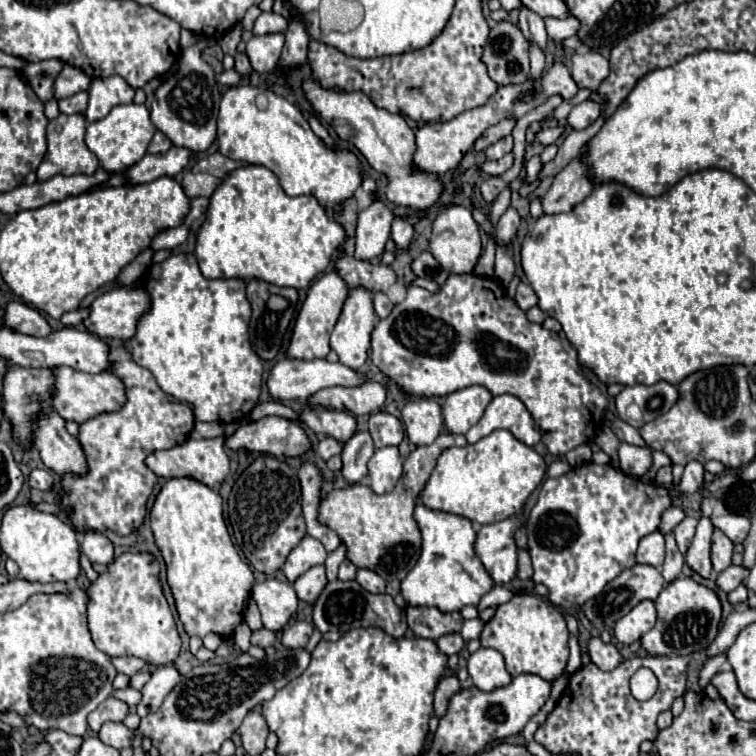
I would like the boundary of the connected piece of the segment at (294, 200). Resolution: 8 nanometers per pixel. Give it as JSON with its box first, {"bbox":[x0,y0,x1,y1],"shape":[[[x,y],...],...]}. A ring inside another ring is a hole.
{"bbox":[196,164,344,288],"shape":[[[248,164],[228,172],[210,196],[206,220],[196,236],[196,258],[206,278],[260,278],[276,286],[308,288],[328,268],[342,242],[344,228],[328,216],[314,196],[288,196],[268,168]]]}

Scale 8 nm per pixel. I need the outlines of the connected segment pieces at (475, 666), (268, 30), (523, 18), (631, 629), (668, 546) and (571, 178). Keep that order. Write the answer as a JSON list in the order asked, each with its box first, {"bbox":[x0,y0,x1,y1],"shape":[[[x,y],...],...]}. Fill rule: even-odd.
[{"bbox":[468,648,512,692],"shape":[[[480,648],[468,658],[468,672],[474,686],[482,692],[504,688],[512,682],[512,676],[506,672],[504,658],[492,648]]]},{"bbox":[252,14,288,36],"shape":[[[260,14],[252,34],[254,36],[264,36],[264,34],[276,34],[276,32],[286,32],[288,20],[280,14]]]},{"bbox":[520,6,548,48],"shape":[[[526,6],[520,8],[520,30],[522,30],[522,34],[524,34],[528,40],[536,42],[540,48],[546,46],[548,34],[546,34],[544,20],[542,20],[542,16],[538,16],[536,12],[532,12],[532,10],[526,8]]]},{"bbox":[614,600,656,644],"shape":[[[642,600],[638,606],[634,606],[624,618],[620,618],[614,626],[616,640],[622,644],[638,642],[648,630],[652,630],[656,624],[656,608],[652,600]]]},{"bbox":[662,534,684,584],"shape":[[[674,534],[665,535],[665,553],[662,576],[668,584],[668,582],[672,582],[672,578],[678,578],[682,574],[682,566],[684,566],[684,556],[680,554],[680,550],[674,542]]]},{"bbox":[542,158,594,214],"shape":[[[574,158],[564,170],[554,176],[550,190],[542,200],[544,214],[562,214],[570,212],[578,202],[592,194],[594,184],[588,180],[588,168]]]}]

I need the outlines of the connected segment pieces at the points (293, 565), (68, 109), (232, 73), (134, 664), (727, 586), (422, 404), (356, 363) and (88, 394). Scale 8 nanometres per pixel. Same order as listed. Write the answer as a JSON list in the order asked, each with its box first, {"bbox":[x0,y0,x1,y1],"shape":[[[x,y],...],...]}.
[{"bbox":[284,536,326,582],"shape":[[[304,536],[298,546],[288,554],[286,564],[284,564],[284,574],[290,582],[294,582],[298,576],[302,576],[306,570],[310,570],[312,566],[324,564],[326,560],[326,550],[322,546],[320,540],[312,538],[312,536]]]},{"bbox":[58,92,88,114],"shape":[[[78,92],[74,96],[58,100],[62,114],[82,114],[86,110],[86,104],[88,104],[88,92]]]},{"bbox":[218,70,244,86],"shape":[[[228,70],[228,72],[222,72],[222,74],[218,76],[218,82],[224,84],[224,86],[236,86],[236,84],[240,84],[242,80],[244,80],[244,76],[238,74],[236,70]]]},{"bbox":[112,658,146,676],"shape":[[[112,658],[112,664],[116,666],[118,672],[128,674],[128,676],[140,672],[146,666],[146,662],[142,658]]]},{"bbox":[716,566,750,592],"shape":[[[730,566],[728,570],[720,572],[718,578],[716,578],[716,584],[724,590],[724,592],[732,592],[738,584],[744,582],[744,578],[750,574],[748,568],[744,566]]]},{"bbox":[402,398,444,446],"shape":[[[432,398],[410,400],[402,408],[402,422],[410,442],[414,442],[416,446],[432,444],[444,428],[440,404]]]},{"bbox":[330,286,376,370],"shape":[[[364,286],[352,288],[330,338],[330,346],[340,356],[340,362],[344,366],[354,370],[360,370],[364,366],[374,324],[376,314],[372,306],[372,294]]]},{"bbox":[52,366,126,424],"shape":[[[58,366],[54,372],[56,372],[56,392],[52,396],[52,406],[64,420],[74,420],[82,424],[98,414],[116,412],[126,404],[126,388],[122,380],[116,378],[114,374],[84,374],[68,366]]]}]

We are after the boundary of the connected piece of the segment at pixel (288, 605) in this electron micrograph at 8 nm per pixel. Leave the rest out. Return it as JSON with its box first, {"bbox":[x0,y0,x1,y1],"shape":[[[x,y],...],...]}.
{"bbox":[252,578,298,632],"shape":[[[276,578],[254,584],[252,598],[262,612],[262,626],[274,632],[280,632],[298,608],[298,598],[292,584],[280,582]]]}

